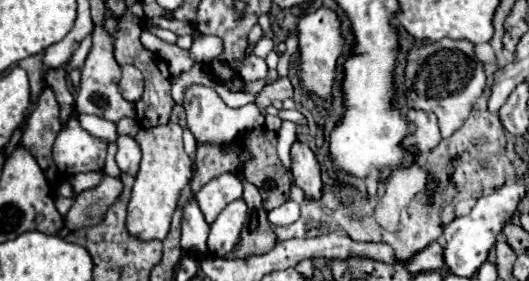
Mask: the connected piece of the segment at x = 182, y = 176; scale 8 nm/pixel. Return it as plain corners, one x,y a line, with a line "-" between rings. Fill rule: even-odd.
168,123
162,127
140,129
136,141
142,149
142,163
136,175
136,183
132,187
132,197
128,203
128,233
142,241
164,239
170,229
172,213
176,211
178,197
182,189
188,185
192,175
192,159
184,153
182,147
182,127
176,123

